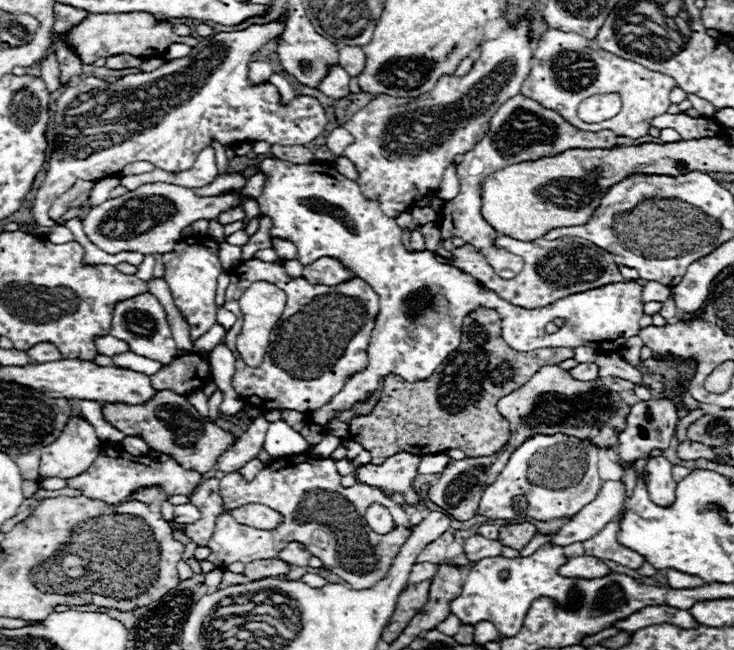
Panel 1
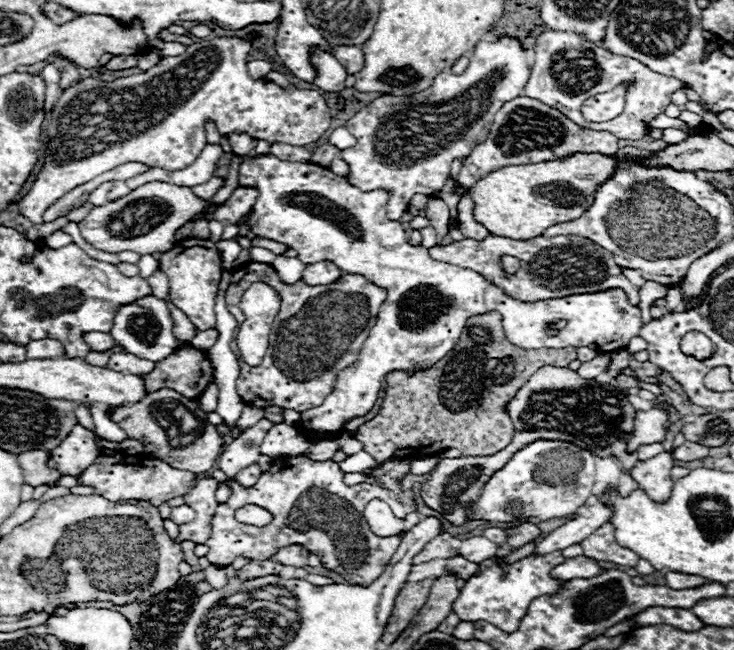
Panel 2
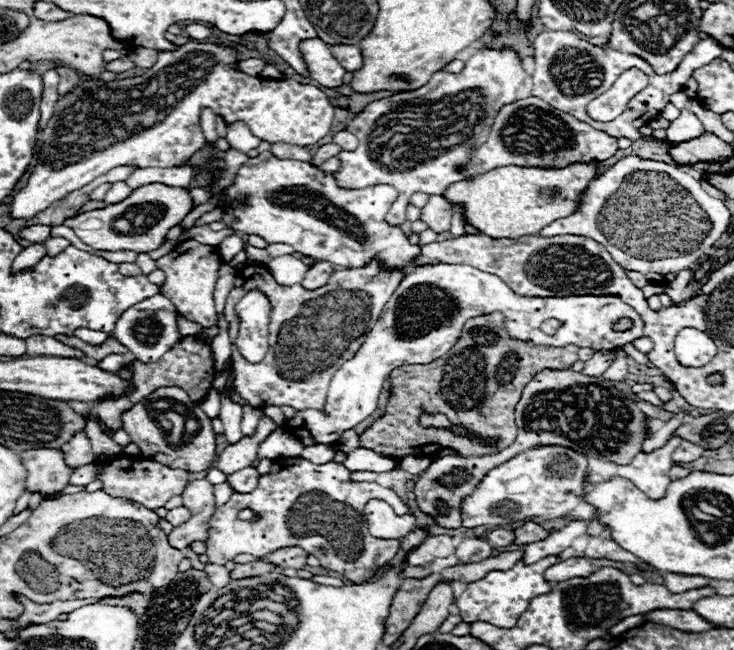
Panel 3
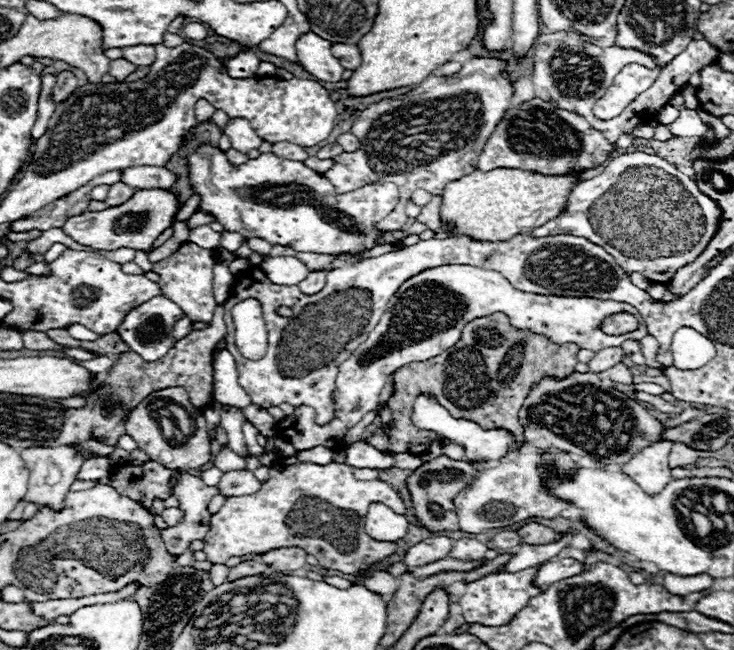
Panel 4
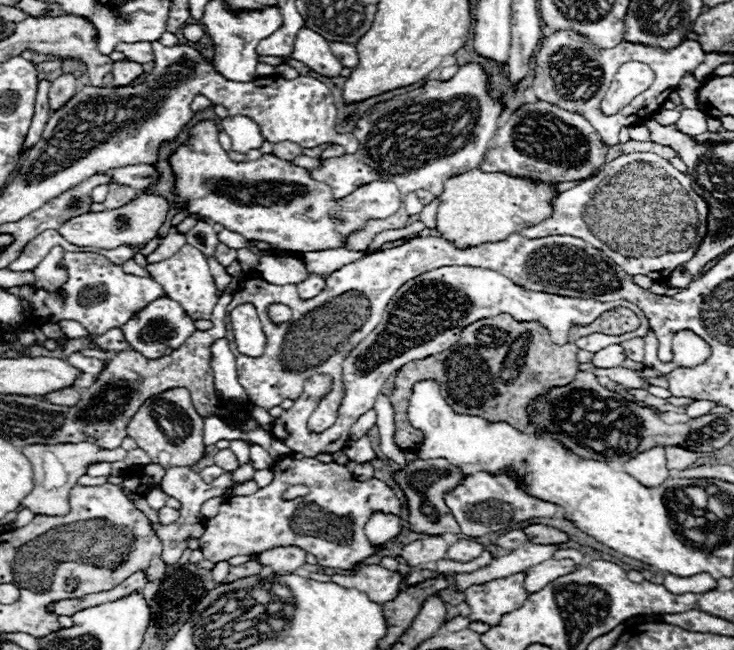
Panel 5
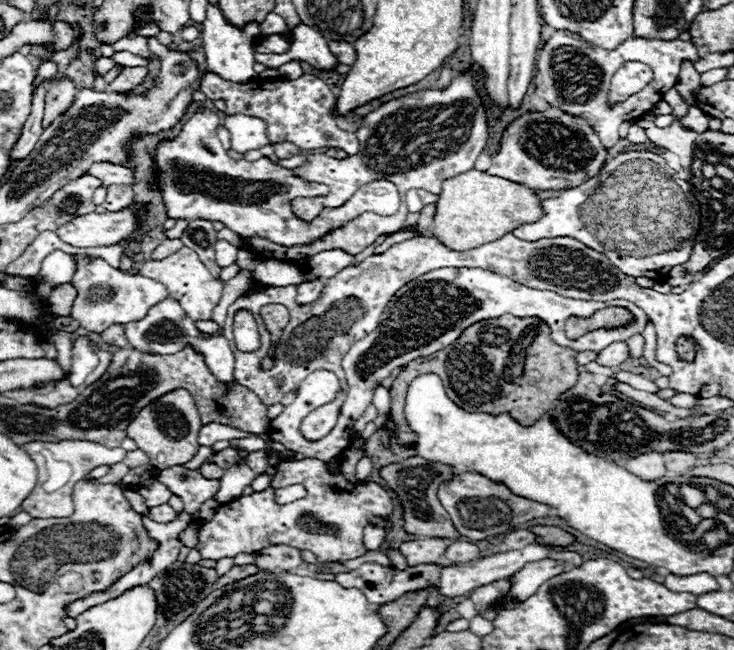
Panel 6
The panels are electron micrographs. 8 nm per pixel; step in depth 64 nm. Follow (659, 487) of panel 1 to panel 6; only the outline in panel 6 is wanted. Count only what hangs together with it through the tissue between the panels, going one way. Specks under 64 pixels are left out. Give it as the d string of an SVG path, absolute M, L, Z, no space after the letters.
M646 452L646 454L640 454L636 458L630 458L626 468L632 470L642 480L658 480L666 474L664 456L660 452Z

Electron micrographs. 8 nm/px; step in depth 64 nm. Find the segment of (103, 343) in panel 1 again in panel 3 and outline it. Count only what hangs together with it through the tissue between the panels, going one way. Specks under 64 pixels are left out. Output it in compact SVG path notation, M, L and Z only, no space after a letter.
M88 328L74 330L74 336L80 338L80 340L84 340L84 342L88 342L88 344L102 344L108 338L108 334L104 334L104 332L92 332Z

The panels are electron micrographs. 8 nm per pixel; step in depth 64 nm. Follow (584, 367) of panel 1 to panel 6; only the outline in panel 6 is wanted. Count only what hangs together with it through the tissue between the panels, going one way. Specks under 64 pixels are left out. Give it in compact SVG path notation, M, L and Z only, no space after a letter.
M616 342L616 344L610 344L608 348L604 348L604 350L600 352L600 356L596 358L596 362L598 362L600 366L616 368L616 366L620 366L626 358L630 358L628 344L626 344L626 342Z

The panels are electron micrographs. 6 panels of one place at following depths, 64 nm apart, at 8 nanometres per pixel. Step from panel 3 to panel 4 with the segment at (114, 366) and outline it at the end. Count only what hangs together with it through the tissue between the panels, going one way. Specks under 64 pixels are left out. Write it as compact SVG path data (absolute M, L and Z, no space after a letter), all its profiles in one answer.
M103 356L103 360L74 360L74 362L80 364L80 366L84 366L86 370L90 370L90 374L100 376L100 374L104 374L114 364L114 359Z

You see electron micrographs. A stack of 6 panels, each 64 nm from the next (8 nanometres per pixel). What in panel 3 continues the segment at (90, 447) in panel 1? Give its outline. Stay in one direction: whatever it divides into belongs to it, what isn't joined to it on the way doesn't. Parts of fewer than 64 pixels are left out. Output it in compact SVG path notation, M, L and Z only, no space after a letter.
M78 432L68 444L64 444L62 452L64 452L64 458L68 460L68 464L72 464L72 468L80 468L80 466L96 460L92 454L92 448L90 448L90 440L86 438L84 432Z

